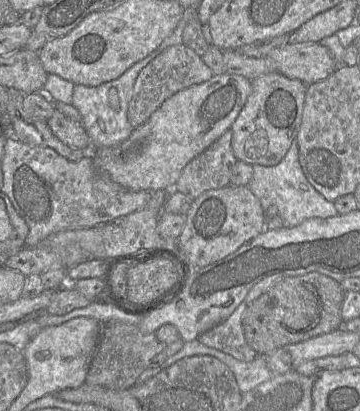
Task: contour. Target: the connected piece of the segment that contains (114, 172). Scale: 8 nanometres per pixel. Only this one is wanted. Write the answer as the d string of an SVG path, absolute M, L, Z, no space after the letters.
M219 74L203 83L185 88L165 100L141 126L123 142L90 150L95 167L113 182L132 191L171 190L184 167L229 130L252 93L252 81L237 74Z

